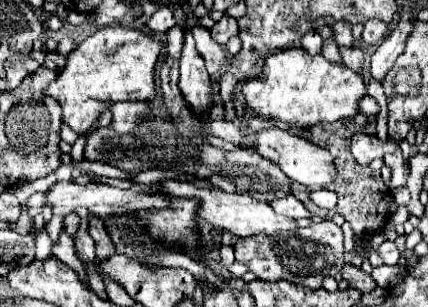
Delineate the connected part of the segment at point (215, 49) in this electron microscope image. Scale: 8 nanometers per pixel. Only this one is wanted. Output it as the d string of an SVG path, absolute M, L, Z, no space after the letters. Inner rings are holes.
M195 27L193 37L197 43L197 51L203 55L205 63L207 63L209 75L219 75L223 71L223 67L227 65L227 53L223 51L223 47L213 41L213 37L209 35L209 29L205 29L205 27Z

